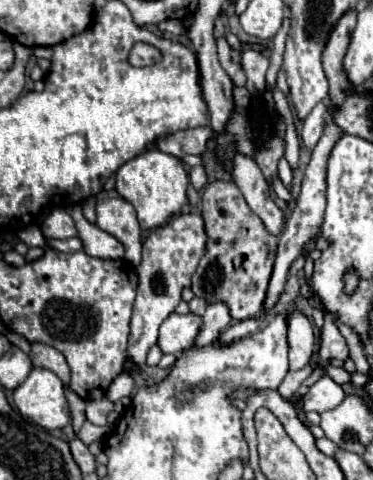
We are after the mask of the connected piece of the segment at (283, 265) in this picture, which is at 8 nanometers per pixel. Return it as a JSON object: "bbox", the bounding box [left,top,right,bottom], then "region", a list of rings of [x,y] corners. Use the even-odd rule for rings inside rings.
{"bbox":[264,122,344,310],"region":[[[326,122],[322,138],[318,140],[318,144],[312,150],[312,158],[310,158],[310,164],[308,164],[308,168],[304,172],[304,180],[302,180],[302,192],[296,200],[294,212],[286,220],[286,228],[284,228],[284,232],[280,236],[280,242],[278,242],[274,272],[272,272],[272,278],[270,278],[270,284],[268,284],[268,290],[266,290],[266,300],[264,300],[266,310],[272,310],[276,306],[276,302],[278,302],[282,290],[284,290],[284,284],[286,284],[288,270],[290,270],[292,262],[304,252],[304,248],[310,240],[320,236],[320,226],[322,226],[324,208],[326,208],[326,158],[330,158],[330,150],[334,148],[334,142],[338,142],[338,138],[342,138],[342,134],[344,132],[334,122]]]}

